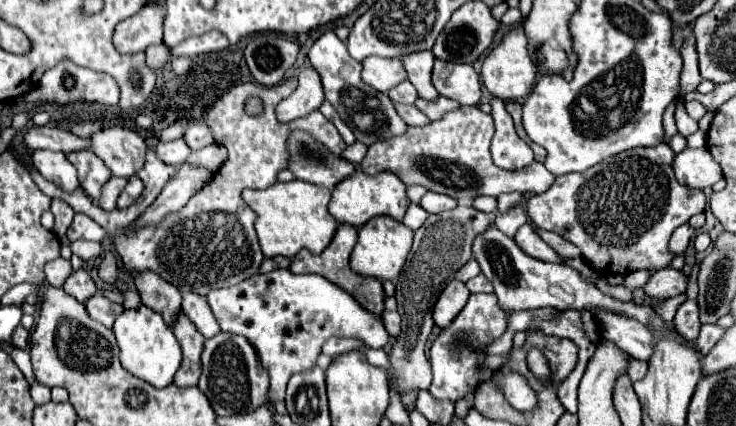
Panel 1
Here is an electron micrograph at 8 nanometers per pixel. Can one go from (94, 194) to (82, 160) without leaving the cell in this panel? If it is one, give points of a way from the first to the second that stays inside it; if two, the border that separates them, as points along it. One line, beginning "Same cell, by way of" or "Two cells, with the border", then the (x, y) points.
Same cell, by way of (89, 181), (93, 174), (93, 158)

